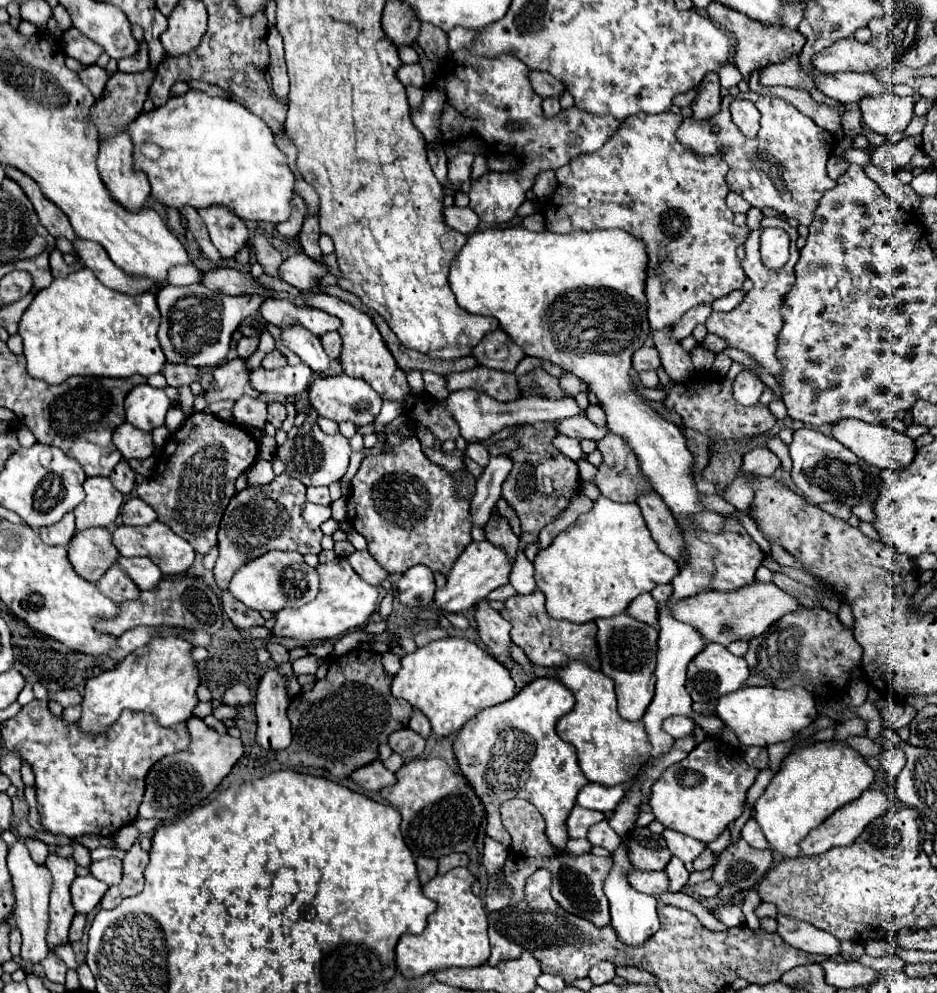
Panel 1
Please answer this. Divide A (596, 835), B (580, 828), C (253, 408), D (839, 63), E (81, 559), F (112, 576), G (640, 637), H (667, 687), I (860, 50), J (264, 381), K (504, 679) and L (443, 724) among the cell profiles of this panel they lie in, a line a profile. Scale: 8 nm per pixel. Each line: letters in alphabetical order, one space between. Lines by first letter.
A
B
C
D I
E
F
G
H
J
K L

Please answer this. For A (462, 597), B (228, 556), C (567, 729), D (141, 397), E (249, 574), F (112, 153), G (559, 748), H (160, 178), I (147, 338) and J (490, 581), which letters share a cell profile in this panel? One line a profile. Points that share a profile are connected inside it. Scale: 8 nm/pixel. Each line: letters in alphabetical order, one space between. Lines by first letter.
A J
B
C
D
E
F
G
H
I

